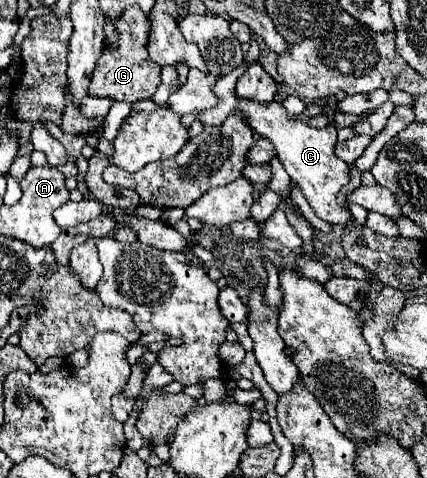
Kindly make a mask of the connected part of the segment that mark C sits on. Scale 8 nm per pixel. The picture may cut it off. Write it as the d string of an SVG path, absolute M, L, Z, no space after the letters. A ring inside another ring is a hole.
M239 98L237 104L237 112L245 118L247 126L259 134L261 138L269 140L275 146L277 158L283 162L285 170L289 172L291 180L295 184L301 186L307 202L311 204L311 208L315 210L315 214L329 222L329 224L339 224L343 228L347 228L349 222L353 222L353 216L349 214L349 210L345 210L343 206L337 204L335 194L349 184L349 166L335 156L333 146L337 142L337 127L353 126L357 122L365 120L374 110L367 110L360 115L336 112L334 122L327 128L313 128L301 120L293 120L285 108L279 102L269 102L269 104L261 104L261 102L253 102L253 100L243 100Z

